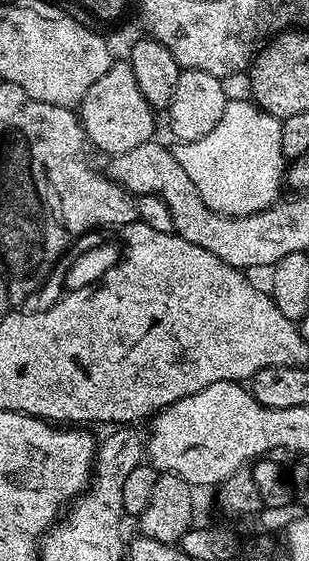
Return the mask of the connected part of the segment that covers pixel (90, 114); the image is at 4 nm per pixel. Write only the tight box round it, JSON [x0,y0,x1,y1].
[80,62,155,157]

